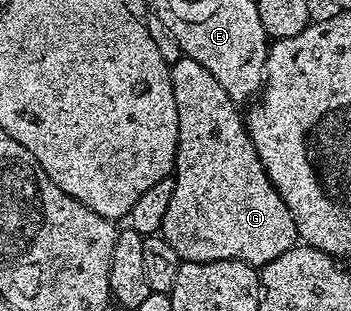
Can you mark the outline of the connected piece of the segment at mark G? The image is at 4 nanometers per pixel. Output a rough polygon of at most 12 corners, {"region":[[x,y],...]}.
{"region":[[170,63],[179,139],[162,238],[261,268],[299,233],[240,107]]}

